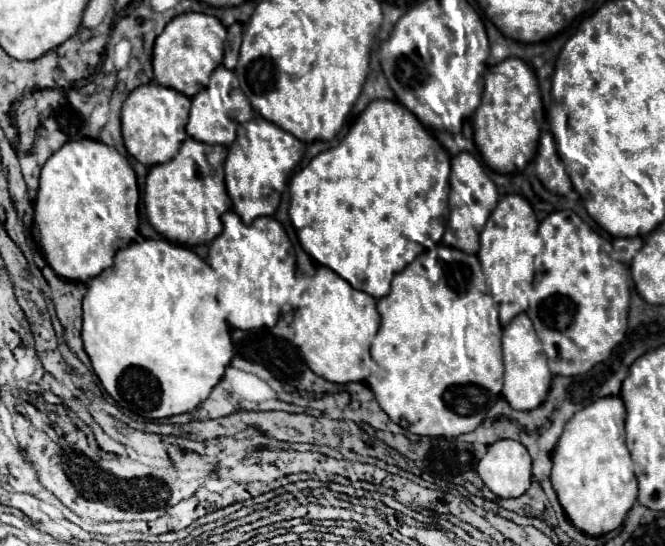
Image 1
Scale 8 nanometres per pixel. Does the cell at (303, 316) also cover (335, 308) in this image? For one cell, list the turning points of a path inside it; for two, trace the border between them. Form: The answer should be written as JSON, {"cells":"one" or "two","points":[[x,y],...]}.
{"cells":"one","points":[[320,316]]}

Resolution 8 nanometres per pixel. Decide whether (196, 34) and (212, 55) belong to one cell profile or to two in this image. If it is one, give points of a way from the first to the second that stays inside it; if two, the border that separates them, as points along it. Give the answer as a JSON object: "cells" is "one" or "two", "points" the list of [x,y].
{"cells":"one","points":[[212,46]]}

